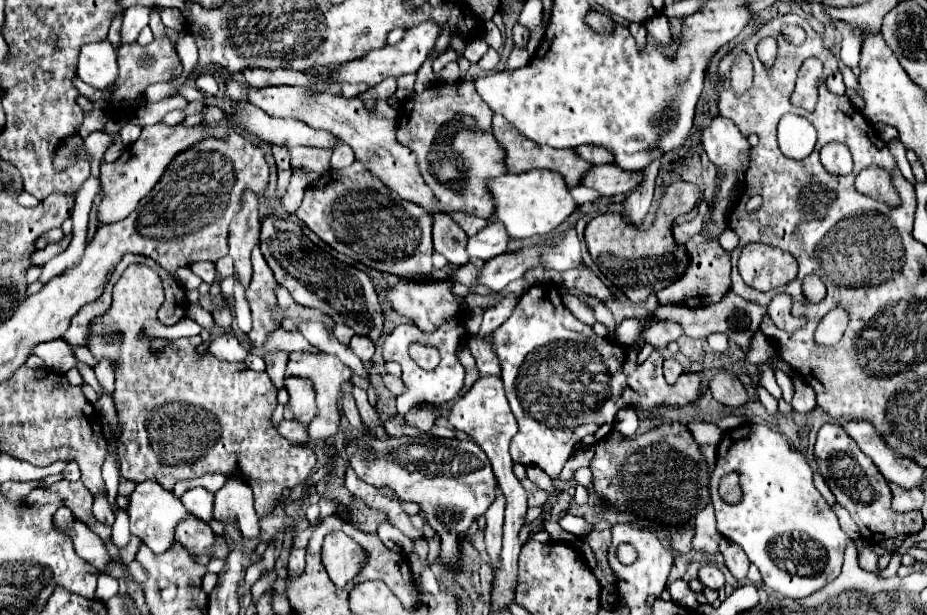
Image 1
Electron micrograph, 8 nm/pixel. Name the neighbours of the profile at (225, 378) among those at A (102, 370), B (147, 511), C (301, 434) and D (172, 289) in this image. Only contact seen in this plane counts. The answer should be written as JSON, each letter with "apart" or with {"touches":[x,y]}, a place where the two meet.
{"A":{"touches":[114,378]},"B":{"touches":[156,481]},"C":{"touches":[287,440]},"D":{"touches":[163,289]}}

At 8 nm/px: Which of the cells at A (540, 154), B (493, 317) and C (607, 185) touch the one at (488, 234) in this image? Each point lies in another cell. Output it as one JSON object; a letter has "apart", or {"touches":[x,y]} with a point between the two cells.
{"A":"apart","B":"apart","C":"apart"}

